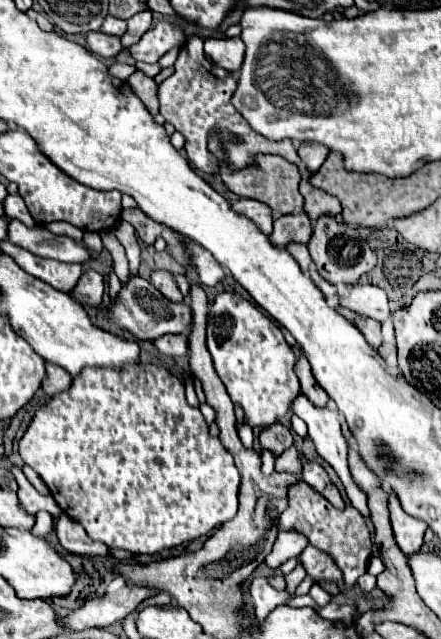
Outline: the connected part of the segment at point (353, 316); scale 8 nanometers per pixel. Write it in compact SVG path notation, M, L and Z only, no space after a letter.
M338 306L338 312L340 312L344 318L348 318L352 324L356 324L356 328L364 334L364 338L368 340L370 346L378 348L378 346L382 344L380 322L376 322L376 320L372 320L372 318L364 318L364 316L360 316L360 314L356 314L356 312L348 310L348 308L342 308L342 306Z

